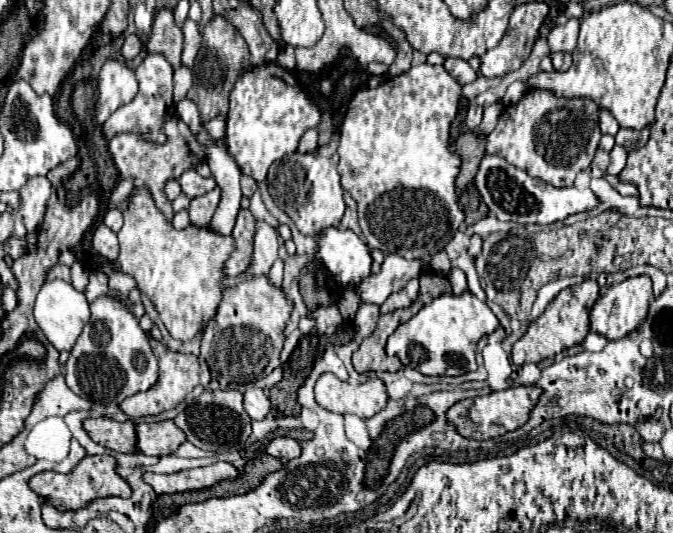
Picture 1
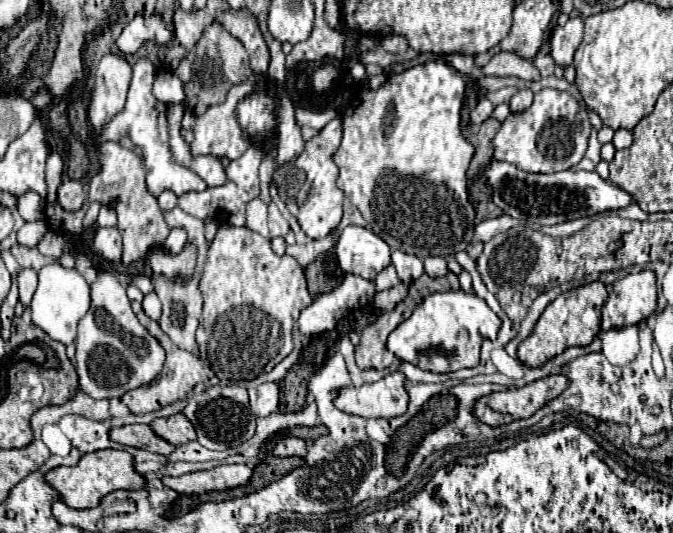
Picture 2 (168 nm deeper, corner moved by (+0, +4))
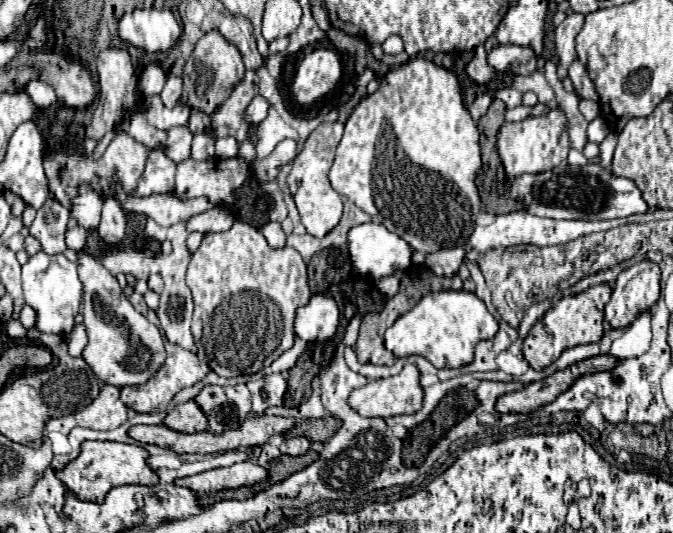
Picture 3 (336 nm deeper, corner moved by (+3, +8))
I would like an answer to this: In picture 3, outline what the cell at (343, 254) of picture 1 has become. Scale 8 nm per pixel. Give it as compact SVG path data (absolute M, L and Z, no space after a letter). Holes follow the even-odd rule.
M360 224L354 226L348 232L348 254L354 266L354 272L362 274L362 276L372 276L372 280L380 280L384 276L394 274L396 270L406 270L410 266L410 246L396 236L394 232L388 232L382 224Z

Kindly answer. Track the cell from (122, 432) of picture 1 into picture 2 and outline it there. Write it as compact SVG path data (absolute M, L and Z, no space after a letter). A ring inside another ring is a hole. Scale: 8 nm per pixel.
M131 424L131 426L113 428L111 440L119 442L123 446L135 446L135 448L157 452L157 454L163 454L163 456L169 456L169 454L175 452L175 446L169 444L167 440L155 436L155 432L147 424Z

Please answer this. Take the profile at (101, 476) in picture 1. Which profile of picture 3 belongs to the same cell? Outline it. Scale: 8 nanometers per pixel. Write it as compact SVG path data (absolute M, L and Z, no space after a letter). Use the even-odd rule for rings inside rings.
M84 442L82 452L76 460L68 462L64 470L56 476L64 482L64 486L82 502L104 502L104 496L110 488L122 484L146 484L154 486L158 476L146 464L148 452L138 444L120 444L120 442Z

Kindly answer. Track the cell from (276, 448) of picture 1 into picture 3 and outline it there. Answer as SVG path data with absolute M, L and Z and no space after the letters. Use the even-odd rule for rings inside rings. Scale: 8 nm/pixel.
M296 436L296 438L288 438L280 444L280 452L282 454L288 454L288 456L300 456L308 450L310 446L310 440L304 438L304 436Z

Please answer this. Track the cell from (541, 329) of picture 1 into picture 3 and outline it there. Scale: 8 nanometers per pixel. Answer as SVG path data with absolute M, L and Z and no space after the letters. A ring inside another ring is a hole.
M596 284L586 288L584 292L576 296L564 296L560 298L528 332L522 344L522 354L526 362L534 370L542 370L548 364L552 364L566 348L572 348L576 344L592 344L602 338L602 320L604 320L604 304L610 300L610 286L608 284Z

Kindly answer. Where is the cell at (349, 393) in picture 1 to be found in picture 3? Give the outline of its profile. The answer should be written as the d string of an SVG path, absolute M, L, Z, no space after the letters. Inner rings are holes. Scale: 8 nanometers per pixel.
M406 364L400 374L368 382L356 390L352 390L348 404L360 414L360 416L376 416L376 418L386 418L386 416L398 416L398 414L414 414L416 410L422 408L422 388L418 382L418 368L414 364Z

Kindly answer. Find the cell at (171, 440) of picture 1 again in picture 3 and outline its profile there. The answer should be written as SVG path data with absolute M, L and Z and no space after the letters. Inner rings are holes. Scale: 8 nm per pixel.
M190 400L186 404L178 404L172 412L168 412L164 418L164 426L168 426L170 430L176 430L176 432L194 434L194 432L206 430L206 420L204 420L204 414L200 412L200 408L196 408L196 402Z

